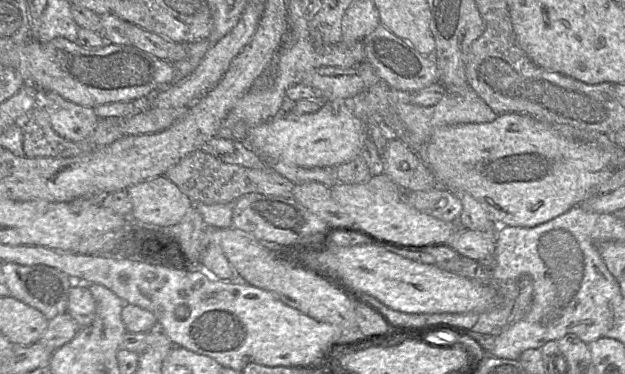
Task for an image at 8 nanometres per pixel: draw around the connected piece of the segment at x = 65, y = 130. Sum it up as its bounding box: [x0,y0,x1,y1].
[41,92,99,141]

